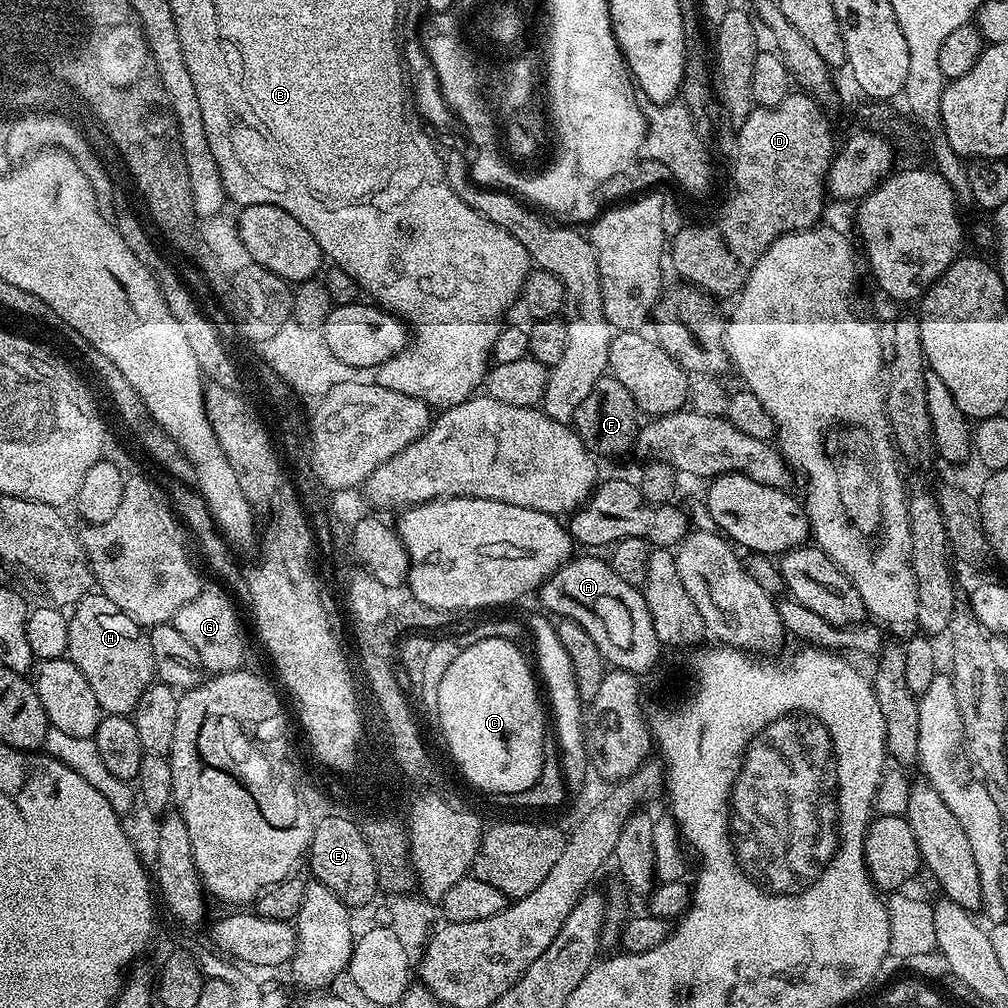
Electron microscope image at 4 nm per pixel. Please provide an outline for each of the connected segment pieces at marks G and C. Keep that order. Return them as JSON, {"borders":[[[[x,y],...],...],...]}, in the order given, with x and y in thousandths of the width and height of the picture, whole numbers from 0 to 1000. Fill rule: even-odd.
{"borders":[[[[203,582],[191,595],[185,597],[185,601],[178,603],[169,616],[177,628],[192,641],[201,662],[210,669],[235,666],[242,655],[242,627],[238,624],[238,611],[233,603],[235,600],[221,582],[215,582]]],[[[482,633],[462,641],[438,669],[431,710],[437,713],[445,751],[460,758],[462,772],[473,774],[477,787],[520,785],[535,772],[542,702],[537,688],[532,688],[532,679],[534,683],[525,652],[514,640],[498,633]]]]}

